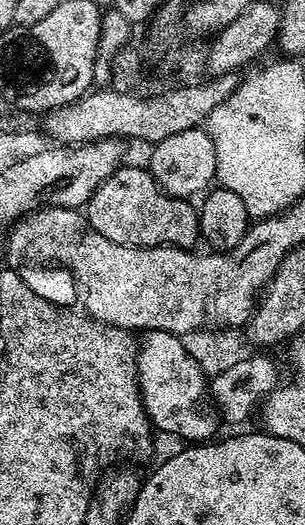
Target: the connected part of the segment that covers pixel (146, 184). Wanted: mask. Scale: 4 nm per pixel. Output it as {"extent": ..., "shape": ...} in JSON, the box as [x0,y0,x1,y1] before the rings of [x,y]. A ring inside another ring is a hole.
{"extent":[86,166,200,249],"shape":[[[121,166],[117,168],[98,190],[94,190],[92,197],[88,199],[86,205],[86,215],[90,226],[102,234],[102,238],[110,238],[110,242],[119,244],[130,244],[133,246],[179,246],[181,248],[191,249],[192,244],[197,242],[200,236],[200,222],[198,212],[195,207],[191,208],[187,199],[179,196],[169,196],[158,186],[158,182],[152,177],[152,173],[147,167],[127,168]]]}

